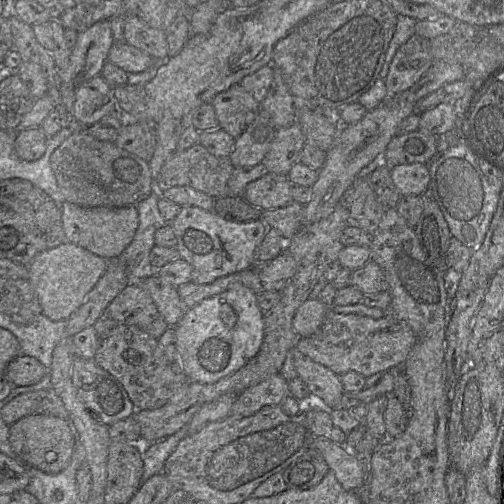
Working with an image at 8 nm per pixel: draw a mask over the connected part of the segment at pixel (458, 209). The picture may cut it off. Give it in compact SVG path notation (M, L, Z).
M444 133L437 136L437 153L428 163L430 180L427 189L431 191L439 206L451 235L473 251L483 243L486 237L502 189L493 187L481 171L478 156L482 154L475 152L464 139L456 138L454 133Z

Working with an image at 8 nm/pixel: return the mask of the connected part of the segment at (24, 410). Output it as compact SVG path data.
M52 387L23 393L1 409L1 418L8 425L37 414L49 414L65 420L69 419L69 413L63 401Z

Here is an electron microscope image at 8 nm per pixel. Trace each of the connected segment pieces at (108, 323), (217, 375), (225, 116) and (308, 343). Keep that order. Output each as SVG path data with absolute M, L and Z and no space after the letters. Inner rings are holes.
M130 282L109 303L93 327L99 338L103 338L121 325L137 326L157 339L168 327L140 282Z
M233 286L188 308L174 330L183 373L189 381L211 383L237 371L258 353L264 339L264 315L258 306L257 294L254 291L246 286ZM224 303L231 305L236 314L233 327L227 326L221 317L220 306Z
M240 83L218 93L212 100L218 127L233 138L244 132L260 112L261 104Z
M328 310L319 330L300 338L296 349L314 362L320 363L338 376L355 371L364 377L401 367L417 342L409 324L389 312L380 319L357 314L339 314Z

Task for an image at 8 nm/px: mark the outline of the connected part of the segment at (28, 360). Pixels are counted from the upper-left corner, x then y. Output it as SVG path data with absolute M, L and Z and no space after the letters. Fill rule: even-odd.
M20 353L7 365L5 376L13 386L30 386L47 378L48 369L36 358Z

